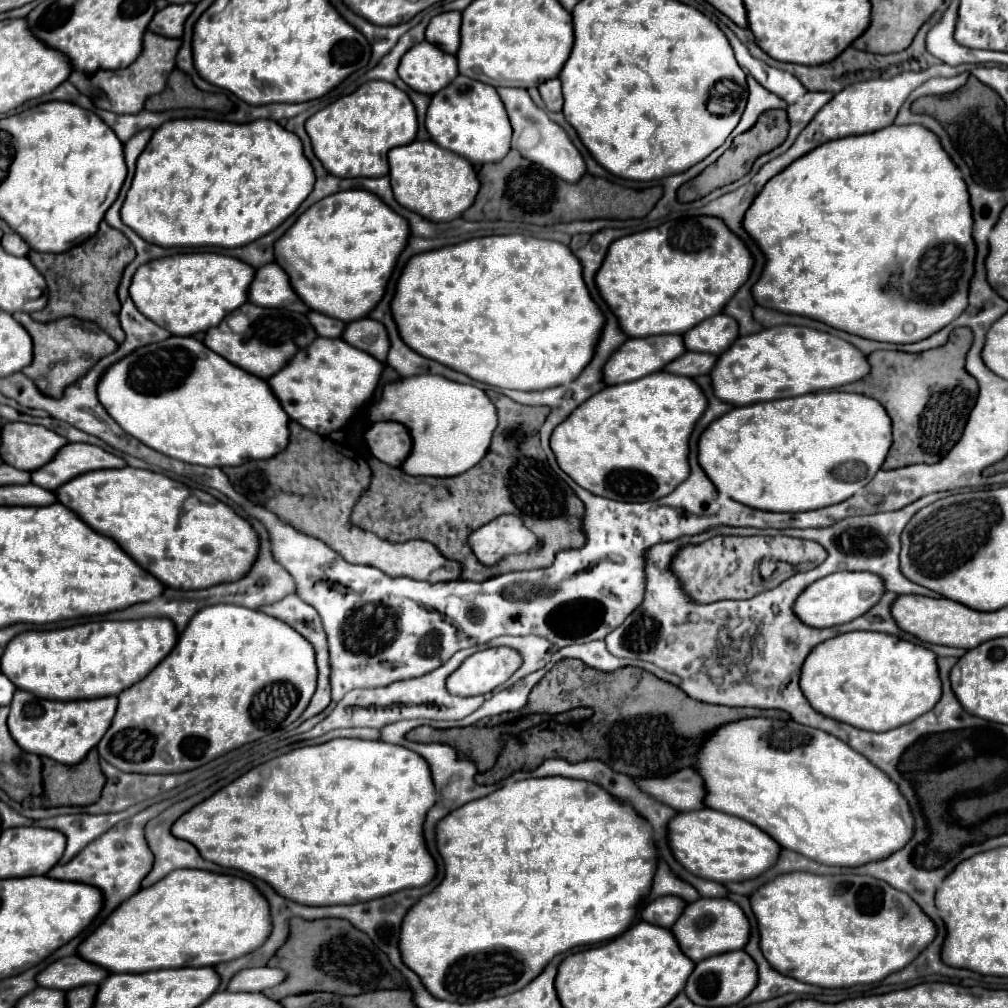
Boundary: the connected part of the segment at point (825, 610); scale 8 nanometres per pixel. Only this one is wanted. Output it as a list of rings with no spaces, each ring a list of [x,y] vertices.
[[[841,571],[827,575],[825,579],[819,579],[817,583],[809,585],[807,591],[799,595],[795,603],[795,611],[797,617],[801,617],[801,621],[807,621],[811,627],[833,627],[865,615],[883,595],[885,595],[885,585],[881,583],[881,577],[877,577],[875,573]]]

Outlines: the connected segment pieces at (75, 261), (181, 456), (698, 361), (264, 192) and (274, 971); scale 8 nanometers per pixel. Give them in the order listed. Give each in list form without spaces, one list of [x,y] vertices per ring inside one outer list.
[[[103,221],[99,231],[85,243],[59,255],[31,251],[29,259],[41,271],[49,287],[49,307],[37,315],[31,315],[35,321],[51,323],[61,317],[77,317],[83,321],[95,321],[117,343],[125,341],[125,333],[119,325],[121,303],[117,297],[117,287],[121,283],[123,269],[129,265],[129,261],[135,259],[135,247],[121,231],[111,229]]]
[[[169,337],[161,343],[141,347],[117,361],[97,387],[97,395],[107,413],[135,439],[173,459],[203,467],[237,467],[247,461],[271,459],[289,445],[289,415],[269,389],[269,385],[209,351],[195,337]]]
[[[687,351],[685,355],[681,355],[673,363],[669,363],[665,367],[665,371],[675,373],[675,375],[685,375],[685,377],[699,377],[699,375],[711,373],[715,363],[717,363],[717,355]]]
[[[209,119],[163,123],[137,159],[137,171],[121,207],[121,219],[145,241],[161,247],[217,245],[241,247],[279,227],[309,197],[315,173],[303,155],[301,139],[271,119],[235,125]]]
[[[255,967],[239,971],[227,985],[229,991],[265,991],[283,983],[287,973],[277,967]]]

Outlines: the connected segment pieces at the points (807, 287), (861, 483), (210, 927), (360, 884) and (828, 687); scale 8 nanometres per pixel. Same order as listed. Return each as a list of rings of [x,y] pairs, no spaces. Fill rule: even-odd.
[[[889,125],[875,133],[843,137],[819,145],[809,155],[803,155],[801,159],[793,161],[785,171],[775,175],[763,187],[763,191],[753,201],[753,207],[749,207],[749,211],[745,213],[745,231],[759,243],[759,247],[767,255],[765,271],[753,287],[753,297],[763,307],[773,307],[783,313],[795,313],[795,315],[819,319],[835,329],[853,335],[863,335],[865,339],[895,337],[895,341],[887,341],[887,343],[917,343],[941,331],[945,325],[953,323],[959,317],[959,311],[963,313],[969,305],[969,283],[975,273],[977,249],[973,241],[973,213],[971,213],[967,183],[963,181],[959,167],[943,149],[939,137],[921,125]],[[923,259],[941,259],[941,267],[935,267],[939,263],[925,263]]]
[[[821,391],[733,407],[703,431],[699,439],[699,463],[723,495],[763,511],[797,513],[829,507],[859,493],[881,469],[891,443],[891,419],[879,401],[857,393]]]
[[[181,869],[127,899],[79,945],[79,955],[101,963],[111,973],[205,967],[249,955],[269,935],[269,903],[251,881],[225,873]]]
[[[331,739],[321,745],[293,749],[281,757],[275,757],[267,763],[253,767],[251,771],[247,771],[245,775],[241,775],[233,783],[219,789],[215,795],[211,795],[209,799],[195,805],[185,815],[181,815],[181,819],[177,819],[177,823],[173,823],[173,835],[193,843],[205,859],[211,859],[213,863],[217,863],[221,867],[239,869],[247,875],[267,881],[279,895],[283,895],[295,903],[301,903],[301,905],[351,905],[351,903],[361,903],[361,901],[369,901],[369,899],[379,899],[379,897],[397,893],[401,889],[423,887],[435,879],[437,865],[435,865],[435,859],[431,857],[425,837],[423,837],[425,815],[429,813],[433,803],[435,803],[433,777],[429,771],[429,763],[421,755],[413,753],[407,747],[383,743],[383,741]]]
[[[851,631],[817,645],[805,661],[801,689],[817,711],[857,729],[887,731],[911,723],[941,699],[937,655],[889,633]]]

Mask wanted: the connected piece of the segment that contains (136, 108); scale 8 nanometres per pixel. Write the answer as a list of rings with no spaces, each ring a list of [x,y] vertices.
[[[147,31],[143,35],[141,55],[129,67],[117,69],[117,71],[97,71],[93,75],[81,75],[81,71],[73,71],[67,81],[73,83],[83,95],[87,95],[97,109],[105,109],[117,115],[139,113],[147,97],[157,95],[165,89],[167,75],[175,67],[175,55],[179,45],[181,45],[181,39],[169,39],[169,37],[161,37]]]

